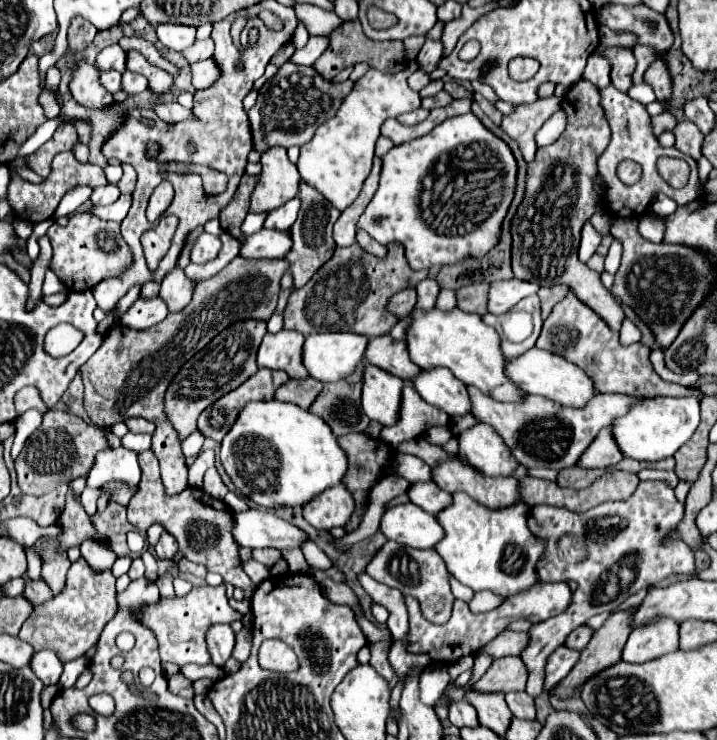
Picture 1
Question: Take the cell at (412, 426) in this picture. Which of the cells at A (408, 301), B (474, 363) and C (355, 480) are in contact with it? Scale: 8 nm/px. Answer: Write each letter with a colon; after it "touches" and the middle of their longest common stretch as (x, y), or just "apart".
A: apart
B: apart
C: touches (385, 443)

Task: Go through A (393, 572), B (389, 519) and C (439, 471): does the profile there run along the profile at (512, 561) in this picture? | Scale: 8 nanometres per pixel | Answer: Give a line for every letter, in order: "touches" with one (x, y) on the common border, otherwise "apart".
A: touches (443, 560)
B: touches (441, 528)
C: touches (481, 503)

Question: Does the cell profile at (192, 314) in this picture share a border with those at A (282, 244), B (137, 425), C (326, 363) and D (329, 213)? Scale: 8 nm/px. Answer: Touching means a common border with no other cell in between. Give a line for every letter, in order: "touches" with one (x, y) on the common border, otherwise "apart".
A: touches (259, 258)
B: touches (141, 417)
C: apart
D: touches (287, 262)

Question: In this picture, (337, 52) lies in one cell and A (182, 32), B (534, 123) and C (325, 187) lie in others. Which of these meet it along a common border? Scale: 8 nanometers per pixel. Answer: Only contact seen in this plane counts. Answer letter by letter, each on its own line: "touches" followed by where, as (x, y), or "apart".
A: apart
B: apart
C: touches (388, 72)

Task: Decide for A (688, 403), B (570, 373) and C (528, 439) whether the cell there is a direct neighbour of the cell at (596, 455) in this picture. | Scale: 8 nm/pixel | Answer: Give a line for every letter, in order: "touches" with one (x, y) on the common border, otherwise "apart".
A: touches (614, 442)
B: apart
C: touches (589, 445)

